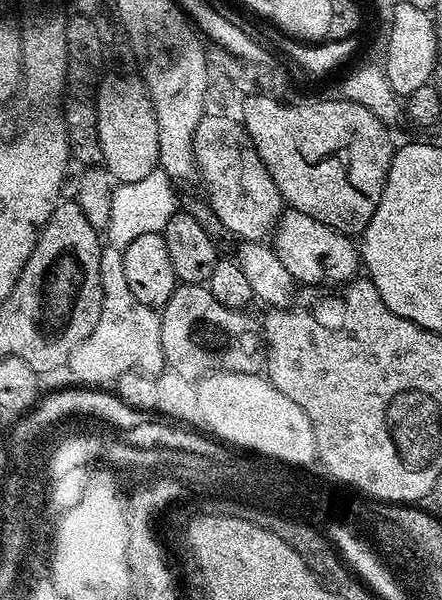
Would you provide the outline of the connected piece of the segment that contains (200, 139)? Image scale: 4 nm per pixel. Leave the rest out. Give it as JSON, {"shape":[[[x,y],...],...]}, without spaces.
{"shape":[[[204,114],[195,129],[194,156],[200,170],[200,181],[205,181],[204,193],[207,195],[209,207],[215,212],[215,216],[219,216],[219,220],[223,220],[230,235],[237,240],[262,241],[264,234],[268,235],[276,227],[277,220],[283,213],[283,199],[279,188],[275,188],[275,180],[271,180],[263,160],[249,141],[244,125],[238,120]]]}

